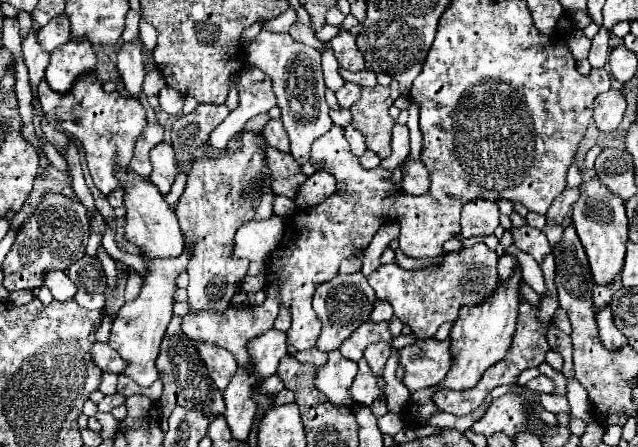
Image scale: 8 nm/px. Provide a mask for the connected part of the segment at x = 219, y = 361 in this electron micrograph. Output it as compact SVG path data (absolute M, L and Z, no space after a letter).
M196 343L196 347L198 347L200 357L204 359L204 363L206 363L218 391L224 393L230 379L236 375L236 369L238 369L236 359L230 353L226 353L224 349L208 345L208 343Z

